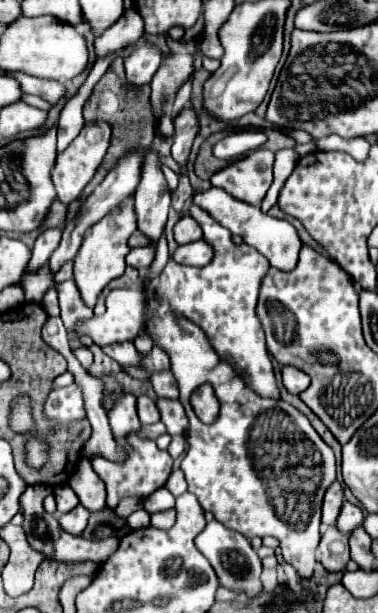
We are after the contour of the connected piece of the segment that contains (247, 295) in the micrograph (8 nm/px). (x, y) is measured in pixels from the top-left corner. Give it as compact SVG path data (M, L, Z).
M190 206L190 216L202 228L204 240L212 242L214 258L208 266L202 268L178 266L170 262L158 276L156 292L160 298L168 298L170 306L178 314L184 314L206 332L212 348L234 364L238 376L242 376L242 380L246 380L254 392L260 396L278 398L270 354L266 352L264 330L256 314L260 284L270 268L270 262L258 250L246 244L236 246L232 242L232 234L198 206Z

